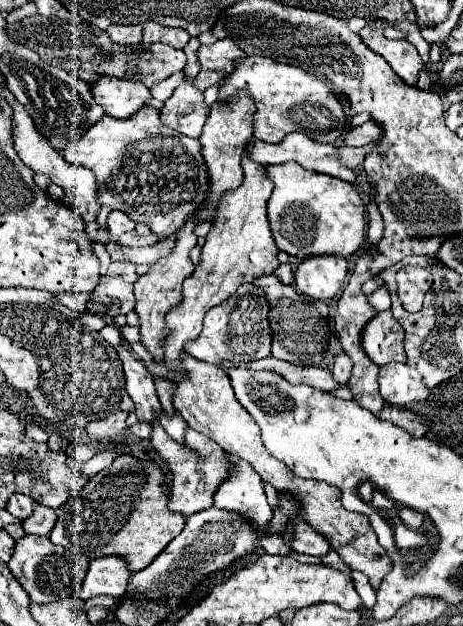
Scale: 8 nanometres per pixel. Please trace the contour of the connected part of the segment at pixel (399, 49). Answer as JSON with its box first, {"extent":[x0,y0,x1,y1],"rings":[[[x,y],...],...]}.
{"extent":[361,21,423,85],"rings":[[[373,21],[373,29],[363,29],[361,39],[385,61],[393,67],[393,71],[407,83],[415,85],[419,79],[419,71],[423,69],[423,61],[417,49],[409,41],[389,41],[383,37],[385,21]]]}

